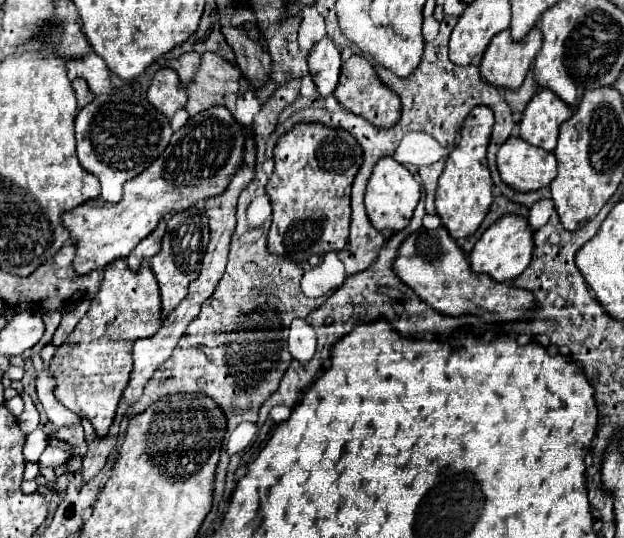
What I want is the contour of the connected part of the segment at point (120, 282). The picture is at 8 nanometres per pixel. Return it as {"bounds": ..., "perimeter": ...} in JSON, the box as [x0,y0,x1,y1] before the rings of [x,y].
{"bounds":[50,260,160,437],"perimeter":[[[117,260],[106,268],[100,289],[92,299],[90,309],[78,321],[66,343],[56,349],[50,363],[50,373],[58,381],[56,399],[74,413],[82,413],[104,437],[112,425],[122,391],[128,385],[133,368],[132,347],[136,339],[150,337],[160,329],[160,297],[158,283],[150,263],[142,263],[138,273]]]}

